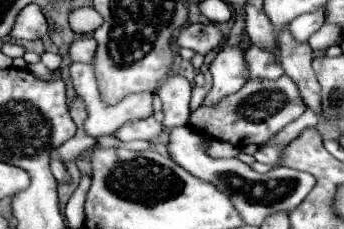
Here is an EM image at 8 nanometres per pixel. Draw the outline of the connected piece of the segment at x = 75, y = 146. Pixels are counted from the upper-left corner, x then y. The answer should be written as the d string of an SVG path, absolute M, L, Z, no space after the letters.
M77 126L77 134L75 134L71 140L67 140L61 148L57 148L57 158L59 158L63 164L75 162L75 160L79 158L79 154L83 154L85 148L93 148L95 142L97 142L95 138L85 136L83 126Z

